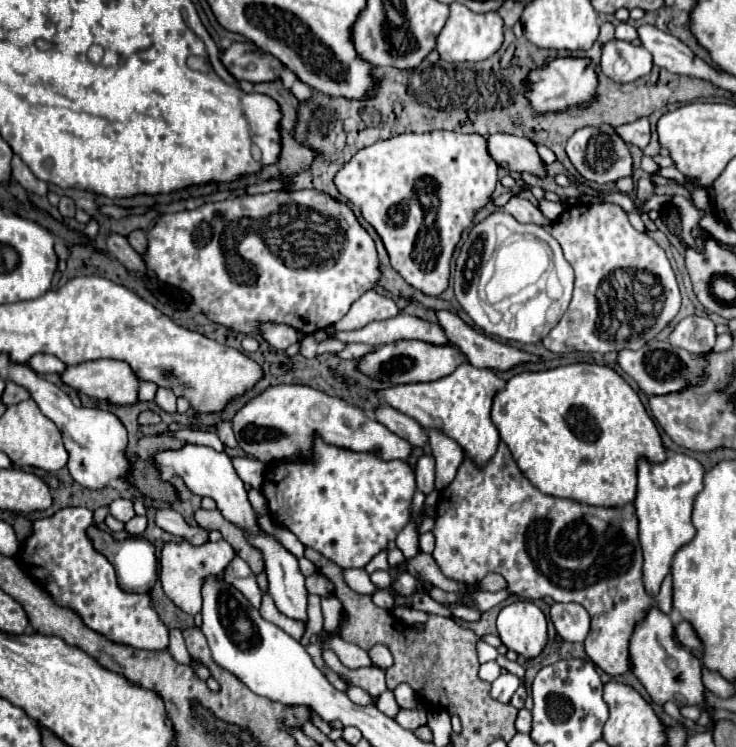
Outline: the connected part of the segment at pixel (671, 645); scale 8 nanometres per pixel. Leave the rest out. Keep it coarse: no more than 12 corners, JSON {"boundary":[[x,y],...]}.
{"boundary":[[657,607],[635,625],[629,653],[653,703],[703,705],[701,661]]}

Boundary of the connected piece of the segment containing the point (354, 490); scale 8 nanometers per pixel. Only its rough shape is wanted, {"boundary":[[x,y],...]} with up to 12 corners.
{"boundary":[[315,437],[275,463],[275,521],[339,567],[409,523],[409,463]]}

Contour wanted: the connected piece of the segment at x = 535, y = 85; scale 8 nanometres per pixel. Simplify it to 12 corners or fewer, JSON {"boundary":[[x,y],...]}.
{"boundary":[[555,57],[525,77],[535,115],[591,107],[589,57]]}

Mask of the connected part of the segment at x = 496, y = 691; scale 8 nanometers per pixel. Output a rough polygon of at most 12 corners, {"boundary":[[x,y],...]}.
{"boundary":[[513,673],[493,681],[489,695],[499,703],[509,703],[519,687]]}

